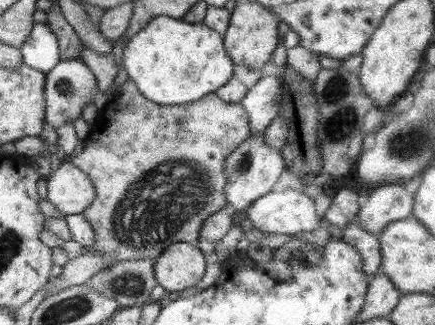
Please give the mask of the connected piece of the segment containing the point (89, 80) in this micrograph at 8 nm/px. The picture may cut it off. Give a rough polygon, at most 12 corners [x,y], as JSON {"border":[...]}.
{"border":[[80,59],[60,60],[47,74],[46,121],[75,123],[87,102],[99,113],[112,88],[99,88]]}

